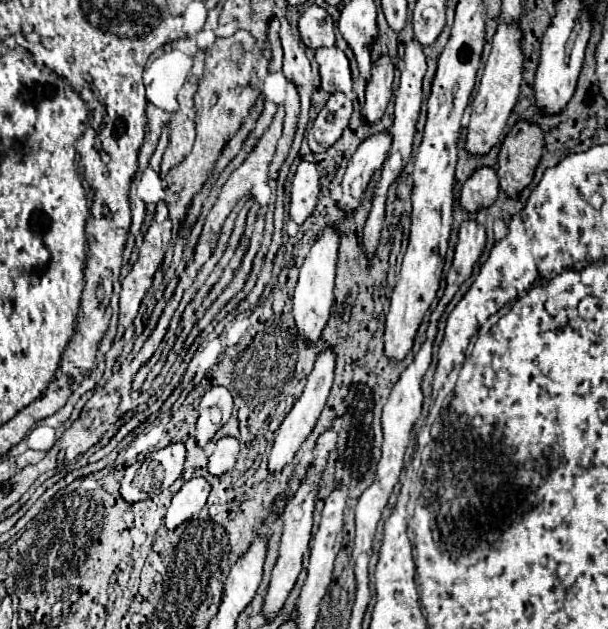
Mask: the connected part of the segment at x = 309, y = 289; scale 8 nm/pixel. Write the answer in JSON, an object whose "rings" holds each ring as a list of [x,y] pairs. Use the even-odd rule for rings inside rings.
{"rings":[[[326,227],[320,237],[316,239],[316,243],[312,245],[302,269],[300,269],[300,277],[294,289],[294,321],[296,321],[296,329],[298,329],[298,337],[306,339],[308,345],[318,343],[328,319],[330,319],[330,311],[334,305],[334,295],[332,295],[332,287],[334,287],[334,273],[336,273],[336,255],[338,255],[338,233],[334,231],[334,227]]]}

